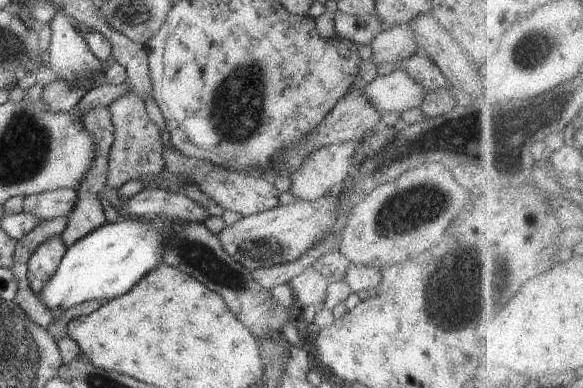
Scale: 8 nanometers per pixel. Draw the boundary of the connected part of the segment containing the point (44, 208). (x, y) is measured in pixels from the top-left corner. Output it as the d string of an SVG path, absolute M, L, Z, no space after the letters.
M62 188L29 195L24 200L25 212L49 220L55 217L68 217L78 201L78 190Z

